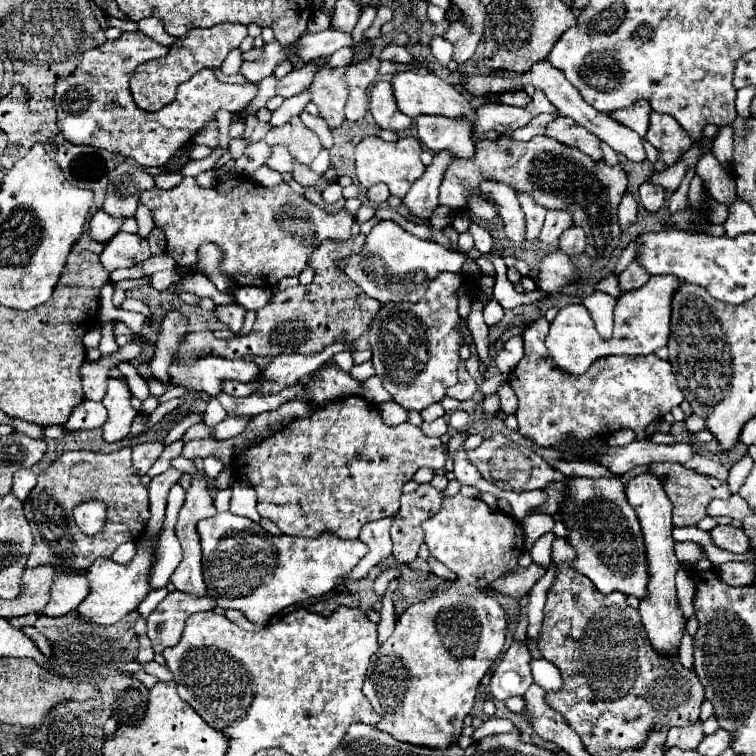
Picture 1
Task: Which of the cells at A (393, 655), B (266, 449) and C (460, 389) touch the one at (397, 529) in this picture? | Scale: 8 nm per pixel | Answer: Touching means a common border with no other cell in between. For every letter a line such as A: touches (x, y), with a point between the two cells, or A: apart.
A: touches (429, 518)
B: touches (398, 506)
C: apart

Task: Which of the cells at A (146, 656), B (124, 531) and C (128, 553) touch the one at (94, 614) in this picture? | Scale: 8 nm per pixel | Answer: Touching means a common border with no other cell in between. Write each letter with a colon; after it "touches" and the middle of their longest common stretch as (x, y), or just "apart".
A: apart
B: touches (95, 561)
C: touches (127, 561)

